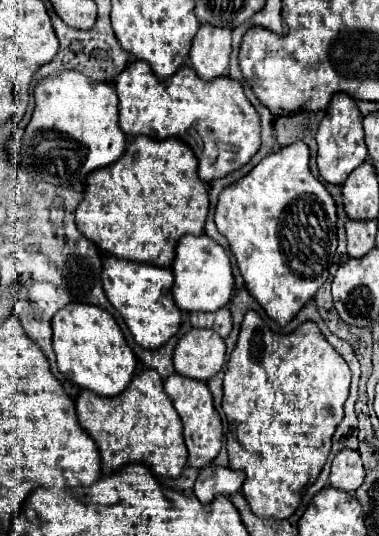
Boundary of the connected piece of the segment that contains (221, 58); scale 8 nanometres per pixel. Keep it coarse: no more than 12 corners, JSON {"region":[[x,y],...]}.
{"region":[[202,24],[190,64],[202,80],[226,74],[230,30]]}

